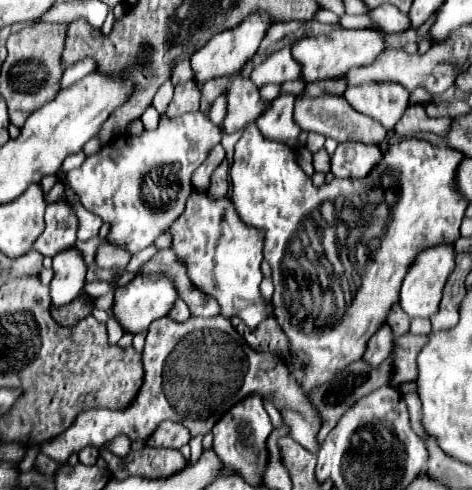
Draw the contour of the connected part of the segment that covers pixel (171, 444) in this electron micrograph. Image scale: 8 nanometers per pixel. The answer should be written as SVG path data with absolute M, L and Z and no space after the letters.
M166 420L146 440L146 446L152 446L152 448L176 448L176 450L180 450L184 444L188 444L188 440L190 440L190 434L186 432L186 428L182 424Z

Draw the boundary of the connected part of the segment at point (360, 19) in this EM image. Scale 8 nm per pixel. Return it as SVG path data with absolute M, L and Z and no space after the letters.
M344 14L340 20L342 28L368 28L368 26L378 26L370 16L350 16Z

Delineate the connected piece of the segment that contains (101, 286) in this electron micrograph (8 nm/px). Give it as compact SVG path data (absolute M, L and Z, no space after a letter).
M90 282L84 286L84 294L92 296L92 298L100 298L106 292L112 292L110 284L106 284L106 282Z

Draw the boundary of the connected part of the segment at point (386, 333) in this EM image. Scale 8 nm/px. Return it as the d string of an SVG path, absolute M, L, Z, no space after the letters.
M382 324L382 328L378 328L378 332L374 332L374 336L368 340L362 360L378 368L388 358L390 350L392 350L392 332L390 328L386 328L386 324Z

